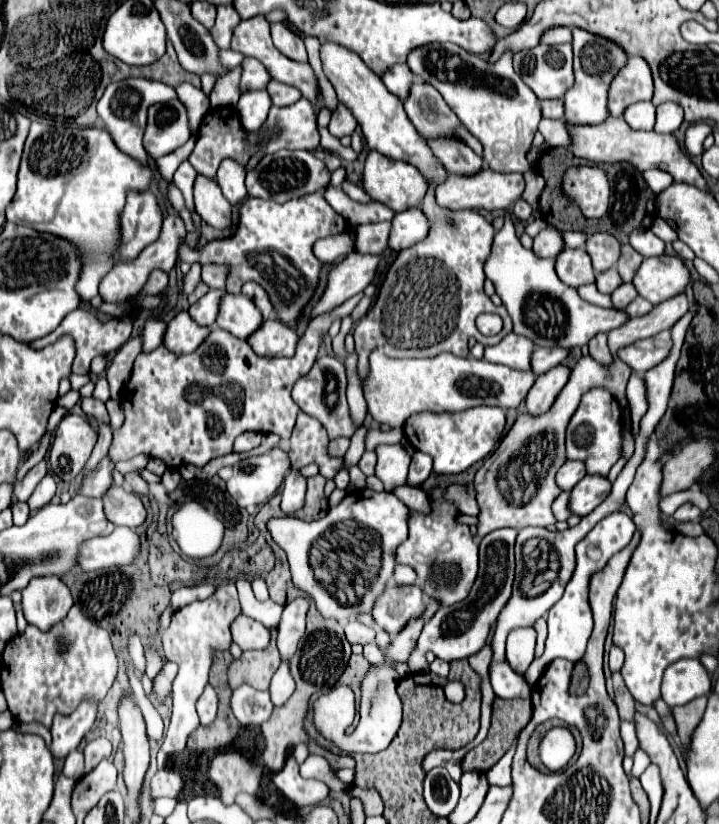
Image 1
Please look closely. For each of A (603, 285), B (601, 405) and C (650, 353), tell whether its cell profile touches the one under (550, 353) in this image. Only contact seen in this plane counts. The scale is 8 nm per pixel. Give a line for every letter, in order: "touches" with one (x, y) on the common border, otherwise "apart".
A: apart
B: apart
C: apart

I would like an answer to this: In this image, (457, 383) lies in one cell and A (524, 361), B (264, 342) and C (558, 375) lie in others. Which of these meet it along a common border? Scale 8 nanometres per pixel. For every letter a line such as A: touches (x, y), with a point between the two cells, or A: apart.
A: touches (505, 365)
B: apart
C: touches (529, 390)

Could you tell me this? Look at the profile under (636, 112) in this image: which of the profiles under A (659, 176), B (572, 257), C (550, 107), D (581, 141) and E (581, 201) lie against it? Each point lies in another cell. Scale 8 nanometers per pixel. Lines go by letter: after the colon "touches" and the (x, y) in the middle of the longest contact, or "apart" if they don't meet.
A: apart
B: apart
C: apart
D: touches (636, 129)
E: apart

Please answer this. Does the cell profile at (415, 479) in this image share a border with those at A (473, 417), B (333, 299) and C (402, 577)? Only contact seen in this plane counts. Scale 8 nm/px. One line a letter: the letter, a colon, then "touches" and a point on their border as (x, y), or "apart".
A: touches (427, 454)
B: apart
C: apart

